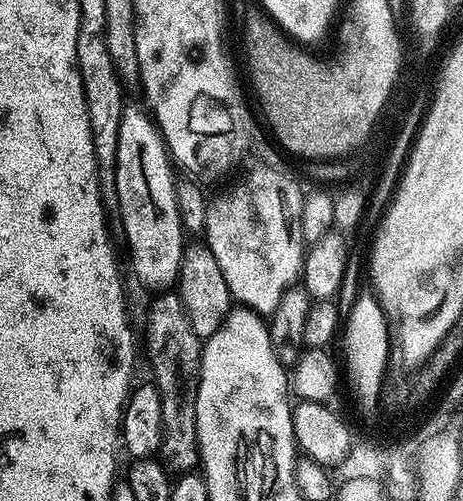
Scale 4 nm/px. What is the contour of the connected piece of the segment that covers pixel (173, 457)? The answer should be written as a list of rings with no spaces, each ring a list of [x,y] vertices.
[[[166,290],[152,297],[153,305],[149,308],[145,320],[145,348],[149,351],[149,364],[153,367],[152,383],[159,390],[159,398],[163,406],[163,426],[161,427],[161,447],[159,459],[166,469],[173,474],[185,474],[196,469],[199,464],[197,455],[197,431],[195,430],[195,398],[201,373],[201,345],[203,340],[191,328],[187,318],[187,310],[178,293]]]

